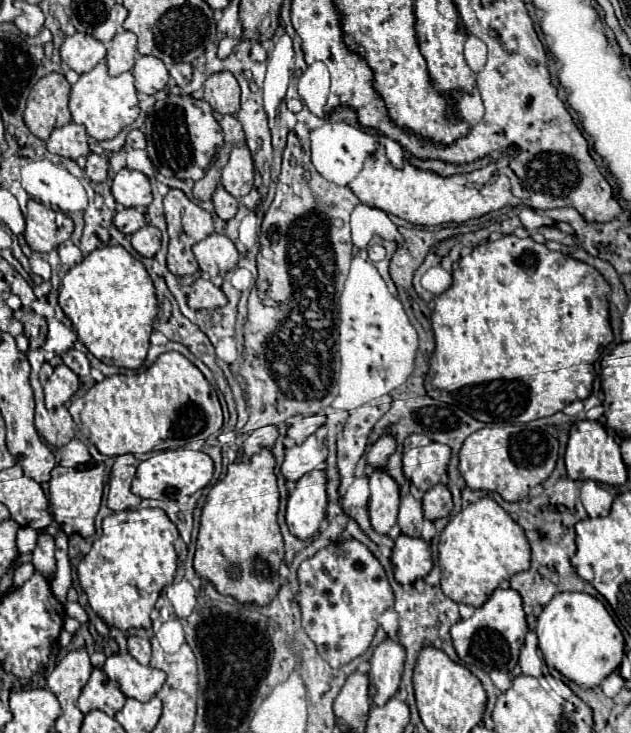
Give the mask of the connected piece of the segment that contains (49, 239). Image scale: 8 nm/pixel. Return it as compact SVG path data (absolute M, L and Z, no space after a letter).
M29 200L27 202L27 228L25 240L35 252L49 252L69 240L73 232L73 220L63 212L55 212L49 206Z

